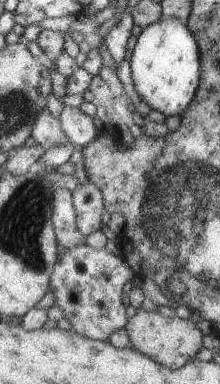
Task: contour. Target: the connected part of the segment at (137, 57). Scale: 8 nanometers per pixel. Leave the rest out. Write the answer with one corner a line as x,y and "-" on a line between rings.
164,19
142,28
131,52
132,84
143,102
167,116
179,116
199,86
200,52
191,31
177,19

